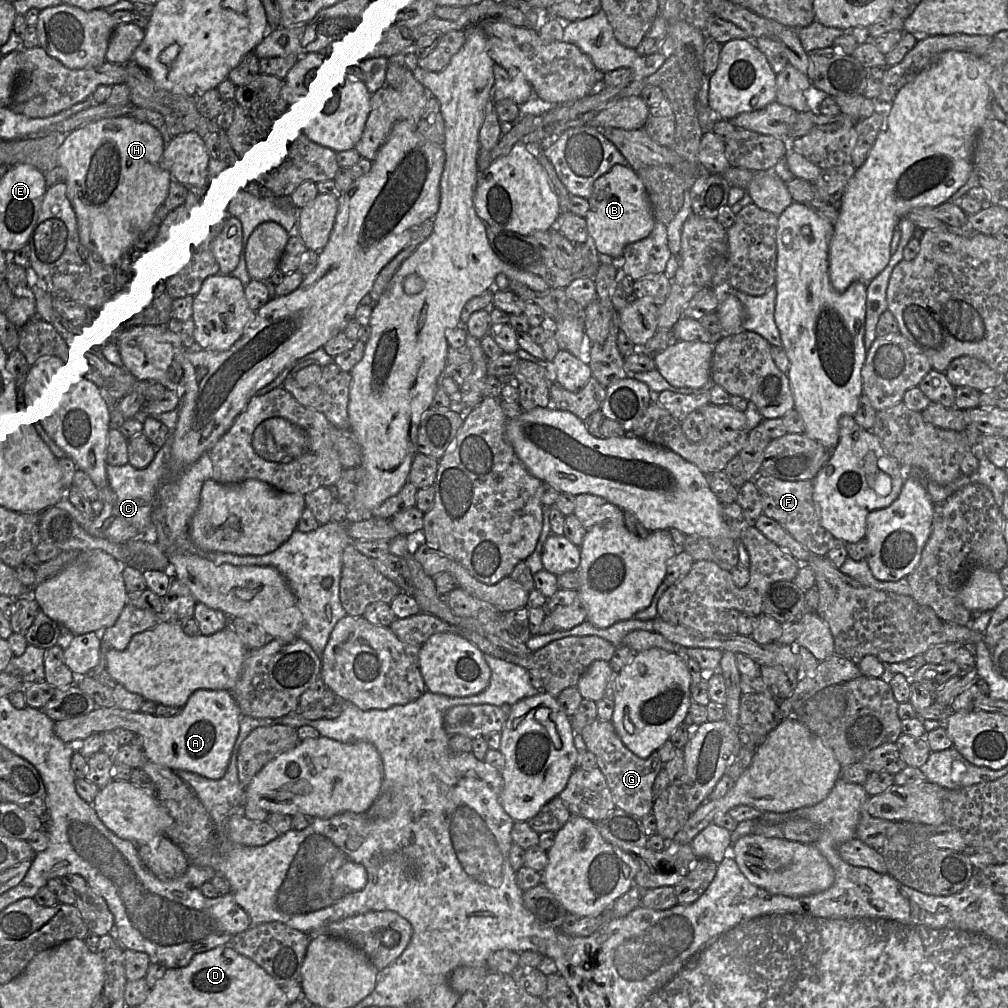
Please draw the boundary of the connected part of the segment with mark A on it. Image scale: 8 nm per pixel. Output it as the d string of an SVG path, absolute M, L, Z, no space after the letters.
M198 689L191 694L180 713L175 716L162 717L116 707L96 706L88 714L55 721L54 732L63 742L81 746L83 740L93 733L124 728L142 736L142 751L148 761L172 770L185 770L217 780L227 771L239 734L241 715L231 691Z

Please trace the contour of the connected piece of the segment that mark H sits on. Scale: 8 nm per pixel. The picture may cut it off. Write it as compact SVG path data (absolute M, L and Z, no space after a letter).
M132 117L104 118L70 132L57 150L58 166L66 171L66 194L77 218L80 242L95 258L114 268L123 268L128 262L139 260L141 247L152 242L159 232L159 225L154 224L157 211L164 204L171 183L171 174L164 168L164 143L160 133L153 126Z

